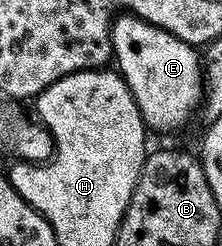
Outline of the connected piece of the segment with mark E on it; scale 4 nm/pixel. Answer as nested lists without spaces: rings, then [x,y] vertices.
[[[114,16],[111,39],[113,40],[113,56],[116,68],[119,70],[121,78],[127,83],[146,126],[150,130],[158,129],[161,133],[169,133],[172,129],[187,124],[192,119],[193,112],[196,109],[198,112],[203,101],[202,54],[194,46],[183,43],[183,39],[143,21],[141,17]]]

